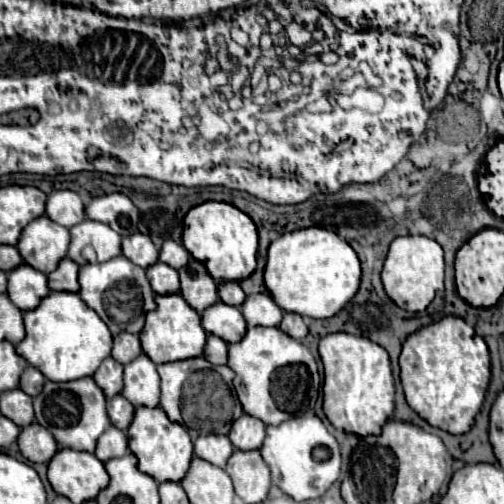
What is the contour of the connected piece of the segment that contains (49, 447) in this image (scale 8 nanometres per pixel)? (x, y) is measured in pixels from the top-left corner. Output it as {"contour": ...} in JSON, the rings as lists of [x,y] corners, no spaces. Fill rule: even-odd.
{"contour":[[[32,422],[20,430],[18,446],[22,456],[30,462],[48,462],[58,450],[54,436],[38,422]]]}

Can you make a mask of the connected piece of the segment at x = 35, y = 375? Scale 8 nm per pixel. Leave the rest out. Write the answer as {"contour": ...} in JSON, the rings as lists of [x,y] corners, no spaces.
{"contour":[[[28,366],[26,372],[22,372],[22,380],[20,380],[18,388],[20,388],[22,392],[26,392],[28,396],[38,396],[38,392],[42,392],[44,380],[46,380],[46,378],[42,376],[40,370]]]}

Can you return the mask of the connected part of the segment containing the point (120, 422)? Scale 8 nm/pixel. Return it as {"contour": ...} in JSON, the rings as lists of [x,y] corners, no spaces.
{"contour":[[[118,394],[108,400],[108,416],[118,430],[126,432],[134,418],[134,406],[122,394]]]}

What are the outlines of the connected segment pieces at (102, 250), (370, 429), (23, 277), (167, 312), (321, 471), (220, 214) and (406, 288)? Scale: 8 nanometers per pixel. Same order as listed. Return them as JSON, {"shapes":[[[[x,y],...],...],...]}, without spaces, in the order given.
{"shapes":[[[[82,220],[80,224],[70,228],[70,248],[68,258],[76,264],[86,264],[86,260],[80,256],[80,250],[84,246],[92,246],[96,250],[98,262],[108,262],[116,256],[123,256],[121,251],[120,234],[116,234],[110,226],[94,220]]],[[[338,332],[328,334],[318,346],[324,364],[324,414],[338,430],[356,436],[378,434],[394,412],[394,378],[388,352],[368,338]]],[[[20,264],[14,272],[8,272],[8,296],[22,312],[34,310],[48,292],[46,274],[30,268],[28,264]]],[[[180,294],[156,296],[156,310],[146,314],[146,326],[138,336],[142,342],[142,350],[146,352],[146,356],[150,356],[154,364],[202,356],[206,344],[206,332],[200,326],[200,314],[190,308]]],[[[294,416],[278,426],[266,426],[266,438],[260,448],[264,462],[268,464],[272,472],[272,482],[288,496],[292,496],[296,502],[320,498],[340,476],[340,448],[334,436],[326,430],[322,420],[318,416]]],[[[204,202],[194,206],[184,218],[182,244],[190,256],[206,266],[216,282],[234,280],[240,282],[248,278],[256,268],[258,232],[250,216],[226,202]]],[[[402,236],[390,244],[382,268],[382,284],[392,302],[410,312],[422,312],[444,290],[444,252],[428,236]]]]}

